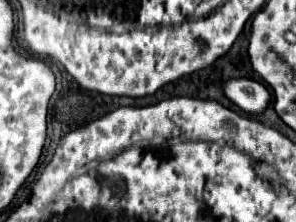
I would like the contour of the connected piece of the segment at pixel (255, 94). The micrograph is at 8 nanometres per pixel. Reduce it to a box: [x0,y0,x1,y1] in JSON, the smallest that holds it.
[223,78,271,114]

